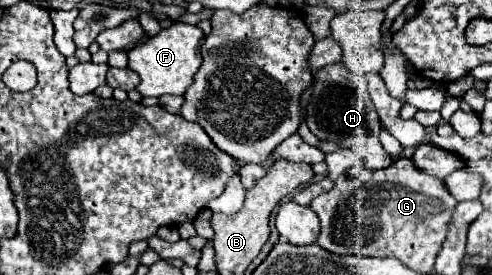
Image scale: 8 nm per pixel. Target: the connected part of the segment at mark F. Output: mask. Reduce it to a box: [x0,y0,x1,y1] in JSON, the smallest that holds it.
[129,22,205,96]

